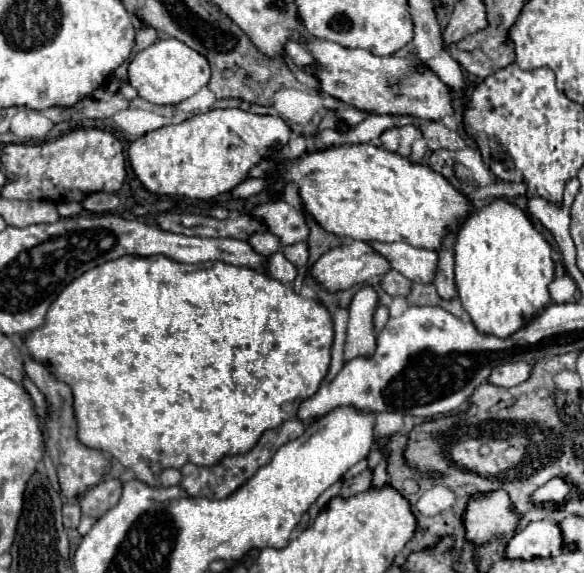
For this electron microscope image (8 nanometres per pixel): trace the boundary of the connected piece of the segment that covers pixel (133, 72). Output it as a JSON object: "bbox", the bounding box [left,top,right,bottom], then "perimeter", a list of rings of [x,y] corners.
{"bbox":[128,38,210,104],"perimeter":[[[176,38],[156,40],[134,56],[128,66],[128,84],[136,88],[138,96],[150,104],[178,104],[194,96],[210,80],[210,64],[196,50],[188,48]]]}

